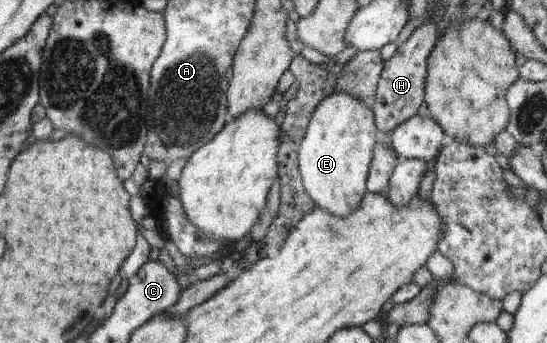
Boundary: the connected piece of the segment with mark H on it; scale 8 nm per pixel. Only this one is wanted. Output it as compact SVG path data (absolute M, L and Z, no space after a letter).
M424 22L406 39L398 42L394 55L384 61L380 74L375 100L373 103L373 117L377 131L392 131L404 121L417 115L418 108L425 98L425 83L427 76L427 59L435 46L438 28L434 22Z

